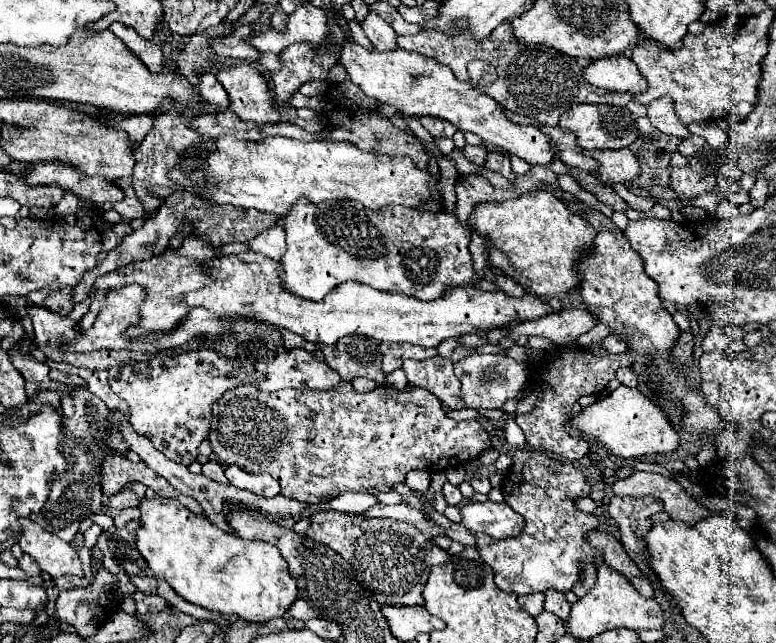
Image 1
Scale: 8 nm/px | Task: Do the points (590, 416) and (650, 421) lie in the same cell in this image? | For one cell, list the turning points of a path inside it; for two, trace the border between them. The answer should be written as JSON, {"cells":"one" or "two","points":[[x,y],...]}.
{"cells":"one","points":[[633,428]]}

